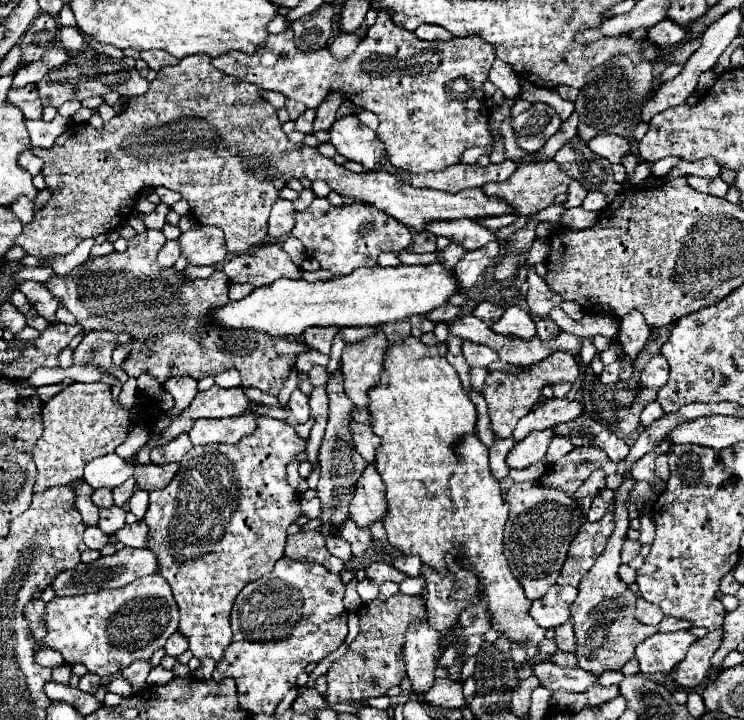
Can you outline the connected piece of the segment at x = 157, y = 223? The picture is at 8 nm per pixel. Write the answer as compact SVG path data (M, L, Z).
M159 204L151 214L143 214L143 212L133 212L131 216L137 216L137 218L141 218L143 220L143 224L145 224L145 228L163 228L165 226L165 216L167 216L167 212L169 212L169 206L165 206L165 204Z

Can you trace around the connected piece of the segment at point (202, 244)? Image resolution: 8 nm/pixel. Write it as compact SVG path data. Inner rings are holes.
M195 226L181 234L181 254L191 260L193 266L213 266L217 262L223 262L227 258L227 246L225 246L225 236L221 228L217 226Z

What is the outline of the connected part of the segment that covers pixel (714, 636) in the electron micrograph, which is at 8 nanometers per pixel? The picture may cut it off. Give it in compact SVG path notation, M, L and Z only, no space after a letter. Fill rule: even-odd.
M723 628L711 630L705 638L697 640L693 648L689 648L687 658L675 668L675 682L685 688L695 688L711 670L711 656L717 652L721 640L725 636Z

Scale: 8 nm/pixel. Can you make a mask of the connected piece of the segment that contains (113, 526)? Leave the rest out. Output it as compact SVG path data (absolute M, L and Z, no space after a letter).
M111 506L111 508L101 508L99 510L99 522L97 526L105 532L105 534L115 534L117 530L121 530L125 526L125 510L119 506Z

